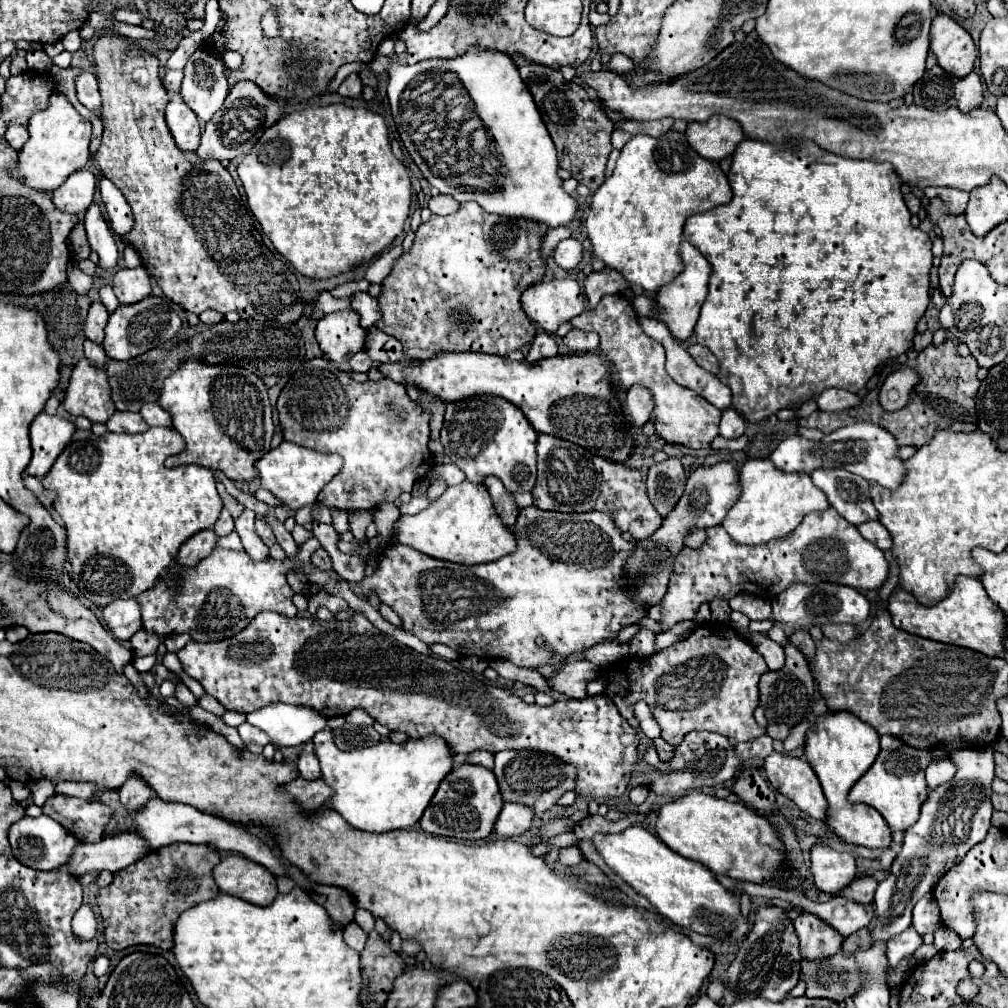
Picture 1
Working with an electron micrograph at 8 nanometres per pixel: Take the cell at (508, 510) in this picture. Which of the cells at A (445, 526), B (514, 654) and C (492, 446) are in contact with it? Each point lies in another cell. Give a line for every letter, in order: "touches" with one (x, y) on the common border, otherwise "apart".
A: touches (495, 508)
B: touches (516, 519)
C: touches (500, 482)

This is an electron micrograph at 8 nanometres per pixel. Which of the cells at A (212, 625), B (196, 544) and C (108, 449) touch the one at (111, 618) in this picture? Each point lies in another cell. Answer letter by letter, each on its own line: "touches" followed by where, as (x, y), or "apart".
A: touches (140, 612)
B: apart
C: touches (116, 599)

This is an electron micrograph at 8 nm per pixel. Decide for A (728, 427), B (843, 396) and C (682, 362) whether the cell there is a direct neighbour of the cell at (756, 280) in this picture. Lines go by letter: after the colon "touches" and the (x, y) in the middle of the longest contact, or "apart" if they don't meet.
A: touches (740, 414)
B: touches (836, 387)
C: touches (727, 387)

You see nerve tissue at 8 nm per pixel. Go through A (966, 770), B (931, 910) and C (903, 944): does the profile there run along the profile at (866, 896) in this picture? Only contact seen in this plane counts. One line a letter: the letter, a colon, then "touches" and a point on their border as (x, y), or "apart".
A: touches (874, 893)
B: apart
C: apart

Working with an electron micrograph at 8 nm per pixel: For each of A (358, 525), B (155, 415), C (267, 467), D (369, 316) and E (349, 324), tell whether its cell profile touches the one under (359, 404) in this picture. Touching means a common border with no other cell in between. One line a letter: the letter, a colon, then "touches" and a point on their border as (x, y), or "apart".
A: touches (360, 510)
B: apart
C: touches (320, 452)
D: apart
E: touches (330, 360)

